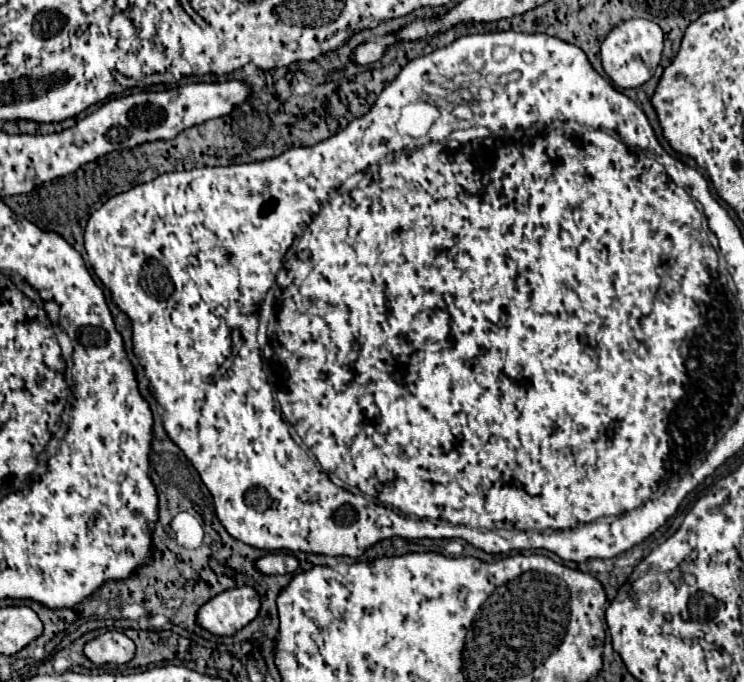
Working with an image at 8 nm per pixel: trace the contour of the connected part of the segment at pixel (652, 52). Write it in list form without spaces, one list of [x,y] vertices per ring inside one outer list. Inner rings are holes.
[[[628,20],[628,22],[616,24],[610,36],[602,42],[602,48],[600,48],[602,66],[610,76],[610,80],[620,88],[638,88],[644,82],[648,82],[650,76],[654,74],[660,62],[662,44],[664,44],[662,30],[658,28],[658,24],[650,20]]]

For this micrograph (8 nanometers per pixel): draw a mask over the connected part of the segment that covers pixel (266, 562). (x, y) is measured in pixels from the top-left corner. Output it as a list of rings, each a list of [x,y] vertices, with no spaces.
[[[268,554],[256,562],[262,574],[294,574],[300,562],[292,554]]]

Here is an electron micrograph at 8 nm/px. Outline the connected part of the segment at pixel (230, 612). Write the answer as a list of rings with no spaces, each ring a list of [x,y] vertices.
[[[240,586],[208,600],[198,612],[198,624],[216,636],[242,630],[258,616],[260,596],[252,586]]]

